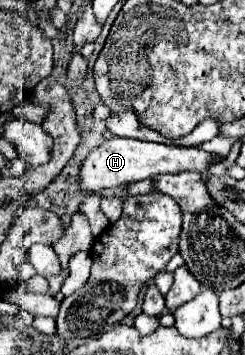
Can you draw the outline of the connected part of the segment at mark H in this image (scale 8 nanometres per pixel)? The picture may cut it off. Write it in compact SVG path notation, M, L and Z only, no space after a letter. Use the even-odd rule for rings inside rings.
M114 138L98 146L82 164L80 184L86 192L98 192L104 188L114 188L120 184L130 184L136 180L156 178L164 174L178 174L184 170L204 172L214 162L216 154L206 152L196 146L178 146L178 144L160 144L160 142L142 142L132 138Z

